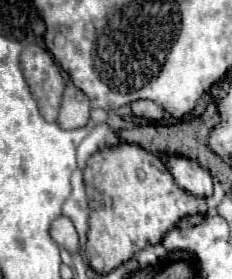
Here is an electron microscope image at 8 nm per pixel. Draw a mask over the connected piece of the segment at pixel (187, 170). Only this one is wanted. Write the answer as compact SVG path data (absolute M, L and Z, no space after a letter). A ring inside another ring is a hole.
M168 155L166 165L178 187L198 197L208 197L212 193L212 175L208 169L198 165L198 161L182 155Z

